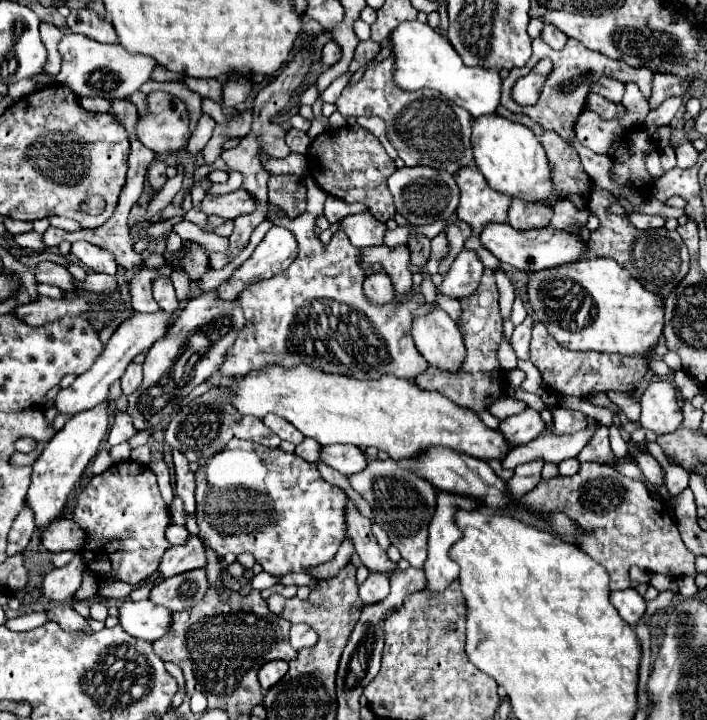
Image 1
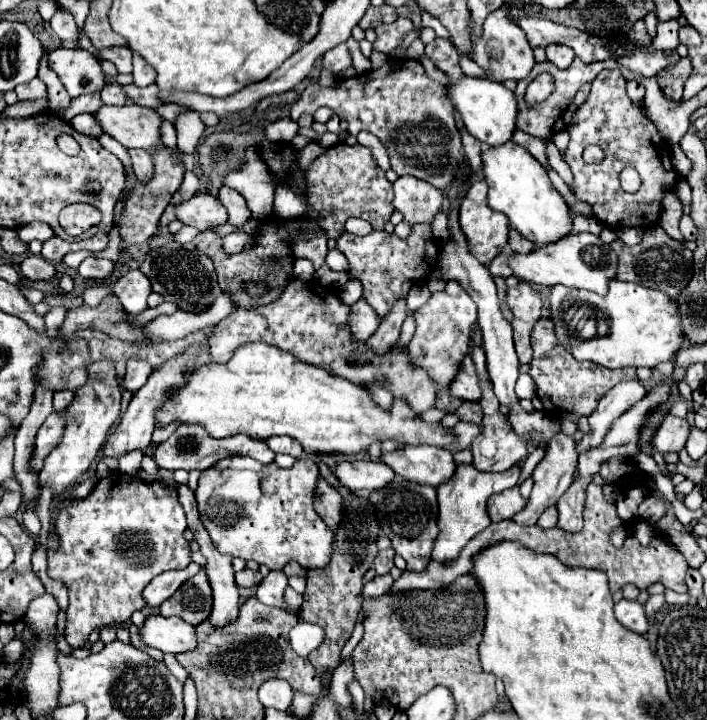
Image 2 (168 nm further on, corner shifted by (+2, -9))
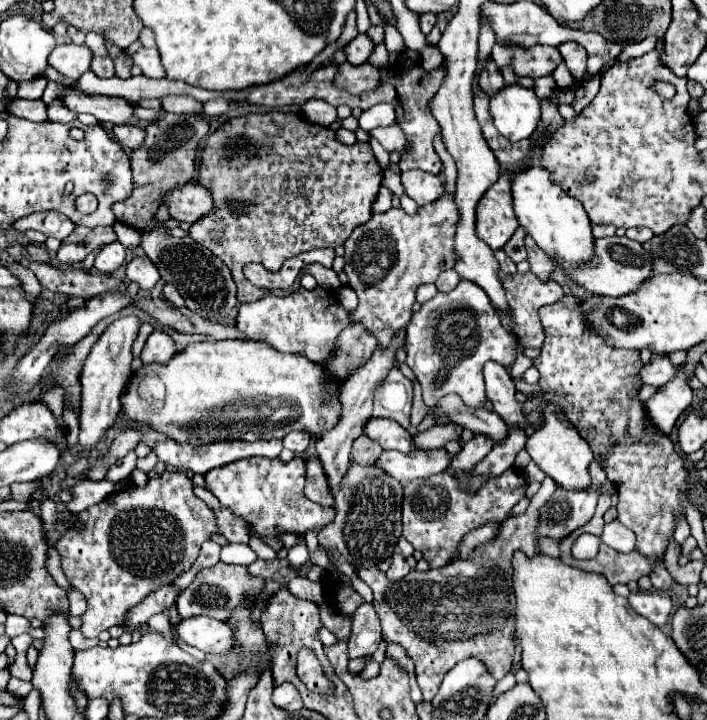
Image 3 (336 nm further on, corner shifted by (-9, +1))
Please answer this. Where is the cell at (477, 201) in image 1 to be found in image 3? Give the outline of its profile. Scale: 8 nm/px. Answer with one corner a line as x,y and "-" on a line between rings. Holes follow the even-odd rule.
501,172
499,180
478,202
476,234
493,251
496,251
507,244
507,240
513,236
517,228
519,228
519,222
513,209
511,176
509,172

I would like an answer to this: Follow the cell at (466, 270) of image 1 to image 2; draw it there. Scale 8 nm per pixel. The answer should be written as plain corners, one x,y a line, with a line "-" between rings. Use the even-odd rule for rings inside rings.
450,280
444,290
434,292
430,300
420,310
416,310
414,320
416,320
416,332
408,344
412,364
426,368
426,372
438,386
450,384
450,380
458,370
460,360
468,354
470,328
476,322
474,300
456,280

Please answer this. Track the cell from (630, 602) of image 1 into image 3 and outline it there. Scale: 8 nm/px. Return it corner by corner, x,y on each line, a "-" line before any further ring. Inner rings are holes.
657,590
629,594
629,604
637,614
645,616
649,622
653,622
659,628
665,626
669,614
671,614
671,608
673,608
669,594
657,592

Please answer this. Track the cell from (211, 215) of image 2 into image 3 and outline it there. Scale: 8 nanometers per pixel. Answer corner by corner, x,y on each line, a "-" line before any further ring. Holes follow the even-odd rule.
183,184
179,188
171,188
163,194
161,204
169,208
169,214
177,222
193,224
199,216
211,212
211,194
201,188
201,184

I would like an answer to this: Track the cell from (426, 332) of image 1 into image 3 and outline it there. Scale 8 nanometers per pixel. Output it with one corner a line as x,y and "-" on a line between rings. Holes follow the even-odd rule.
491,362
483,368
485,374
485,386
487,386
487,398
493,402
493,410
507,422
507,426
513,428
527,428
527,420
523,414
523,404
515,400
515,382
507,374
505,368
499,368
499,364

